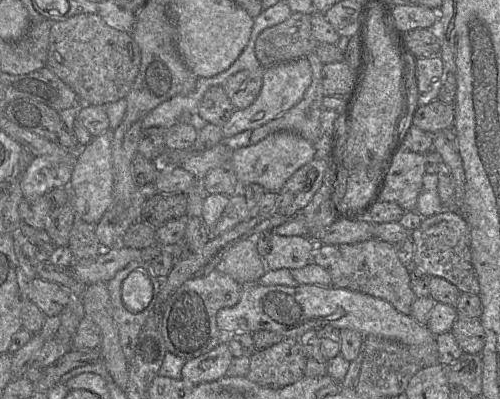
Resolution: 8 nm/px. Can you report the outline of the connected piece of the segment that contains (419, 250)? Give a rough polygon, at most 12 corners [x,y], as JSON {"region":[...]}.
{"region":[[457,210],[411,232],[413,266],[479,295],[470,228]]}

